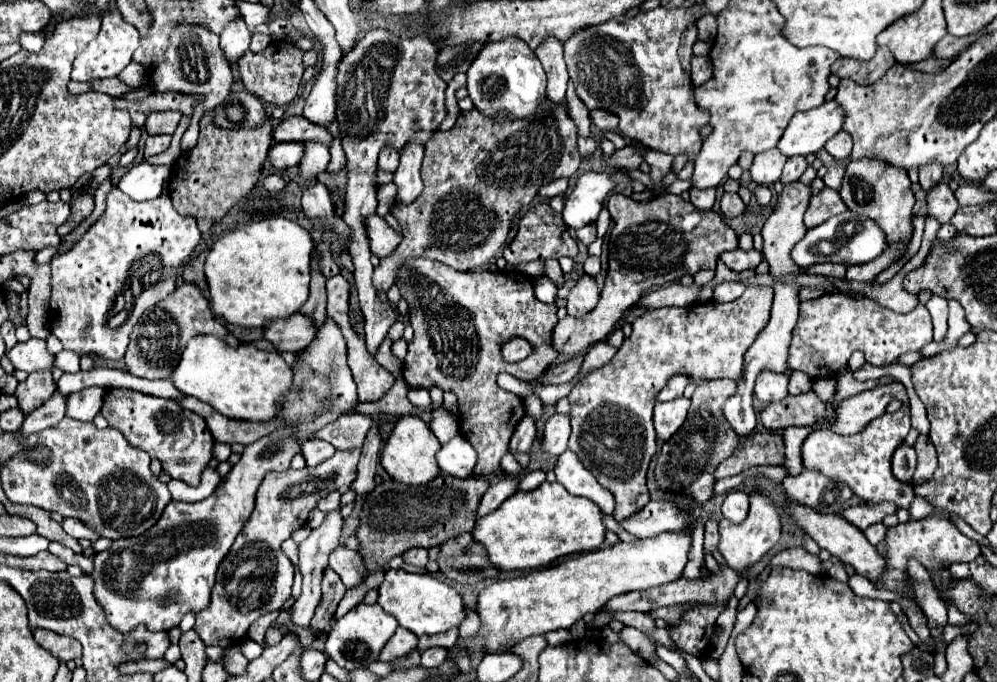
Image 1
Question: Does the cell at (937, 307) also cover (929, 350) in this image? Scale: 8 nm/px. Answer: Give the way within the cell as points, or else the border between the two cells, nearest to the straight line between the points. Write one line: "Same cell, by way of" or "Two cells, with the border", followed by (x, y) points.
Two cells, with the border (934, 341), (937, 341), (939, 343), (945, 339), (949, 313), (948, 301)

